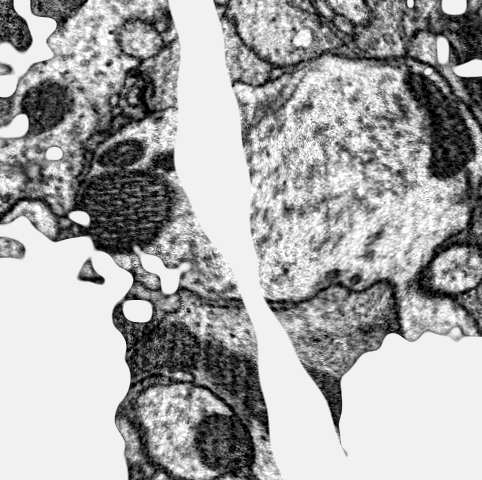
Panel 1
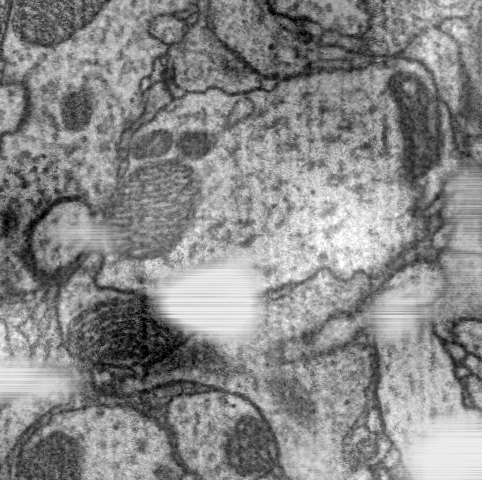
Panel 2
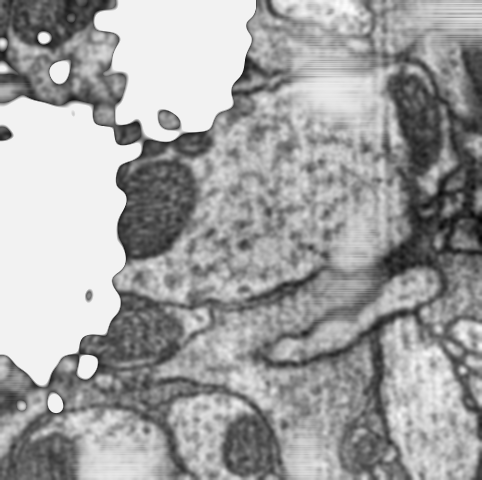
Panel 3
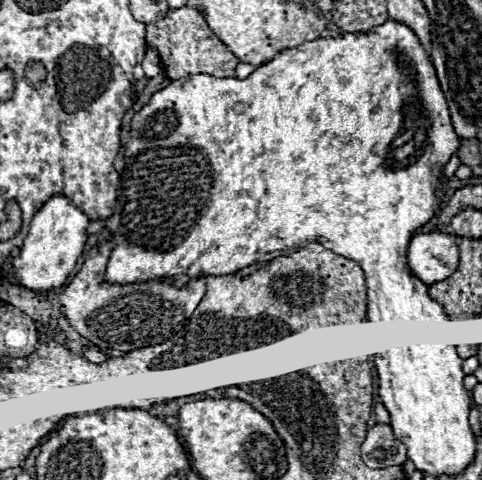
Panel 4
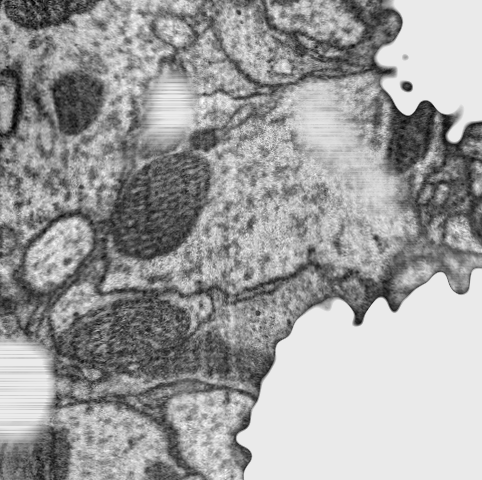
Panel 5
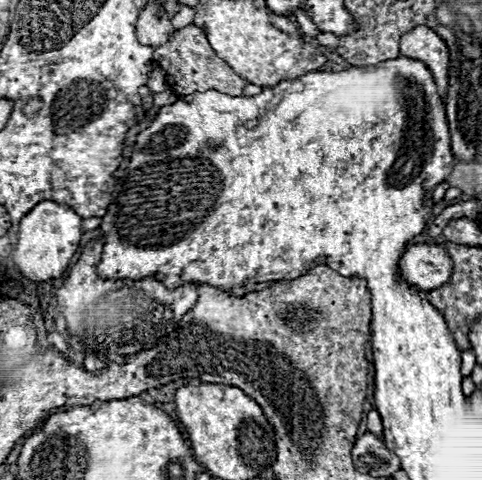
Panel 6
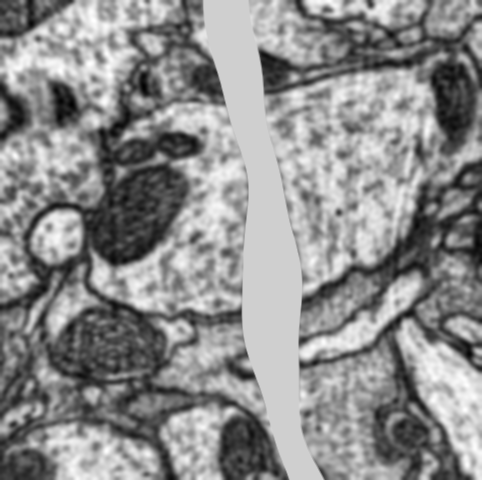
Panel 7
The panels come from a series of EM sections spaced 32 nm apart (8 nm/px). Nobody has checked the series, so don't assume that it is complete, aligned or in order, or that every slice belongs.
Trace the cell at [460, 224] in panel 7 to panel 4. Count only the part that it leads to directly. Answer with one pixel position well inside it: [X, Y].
[471, 221]

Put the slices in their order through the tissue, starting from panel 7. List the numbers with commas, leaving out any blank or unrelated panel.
7, 3, 2, 5, 1, 6, 4

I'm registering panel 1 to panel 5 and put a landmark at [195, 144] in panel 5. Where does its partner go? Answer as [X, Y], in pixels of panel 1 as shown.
[155, 164]

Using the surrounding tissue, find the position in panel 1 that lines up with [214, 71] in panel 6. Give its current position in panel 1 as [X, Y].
[240, 64]

